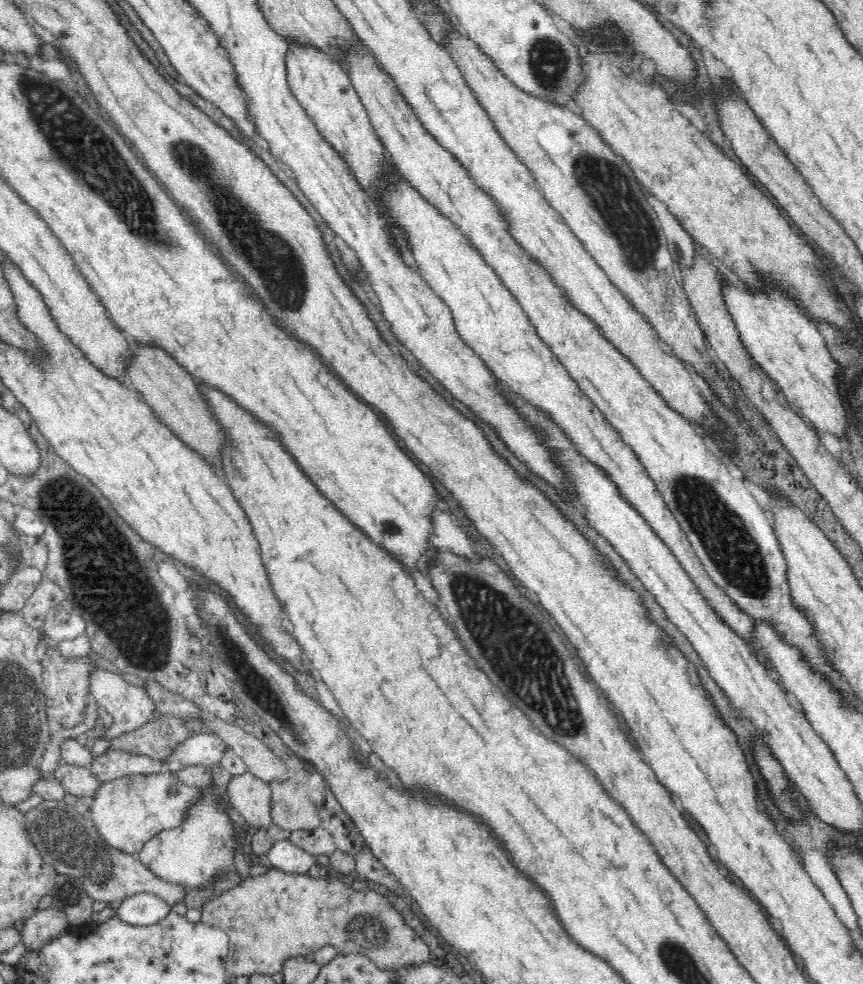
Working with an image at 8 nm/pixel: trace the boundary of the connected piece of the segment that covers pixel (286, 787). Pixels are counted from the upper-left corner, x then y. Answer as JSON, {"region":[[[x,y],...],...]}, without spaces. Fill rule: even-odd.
{"region":[[[288,777],[271,780],[268,785],[271,788],[271,817],[274,824],[290,833],[313,829],[320,824],[318,812],[314,810],[304,786]]]}

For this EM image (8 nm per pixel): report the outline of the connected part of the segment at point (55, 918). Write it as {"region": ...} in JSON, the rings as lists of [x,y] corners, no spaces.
{"region":[[[55,906],[38,910],[28,917],[21,931],[21,941],[27,948],[38,948],[50,937],[67,931],[71,927],[68,924],[66,913]]]}

